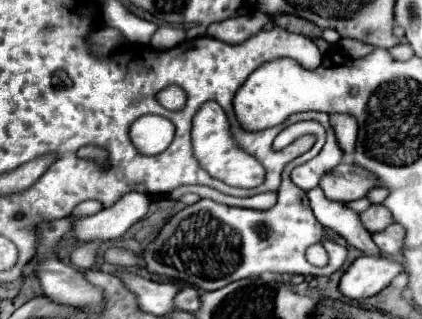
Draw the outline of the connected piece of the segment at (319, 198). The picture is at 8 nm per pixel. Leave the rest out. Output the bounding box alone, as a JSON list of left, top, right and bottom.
[308,188,380,254]

